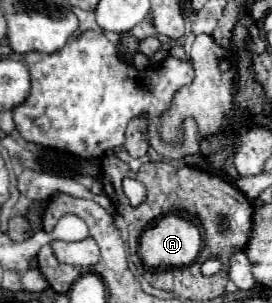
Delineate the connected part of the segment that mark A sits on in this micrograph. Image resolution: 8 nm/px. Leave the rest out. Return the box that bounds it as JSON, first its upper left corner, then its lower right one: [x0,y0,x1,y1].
[139,212,203,270]

